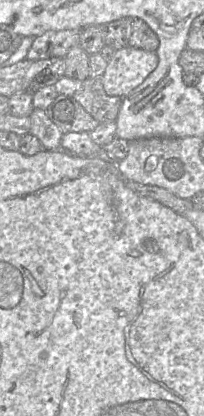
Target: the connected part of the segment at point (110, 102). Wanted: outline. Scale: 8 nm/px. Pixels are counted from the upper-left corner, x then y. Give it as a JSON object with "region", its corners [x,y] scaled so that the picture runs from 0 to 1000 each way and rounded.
{"region":[[[304,183],[270,209],[289,226],[363,236],[485,296],[564,291],[598,236],[520,226],[495,185],[373,192]]]}

